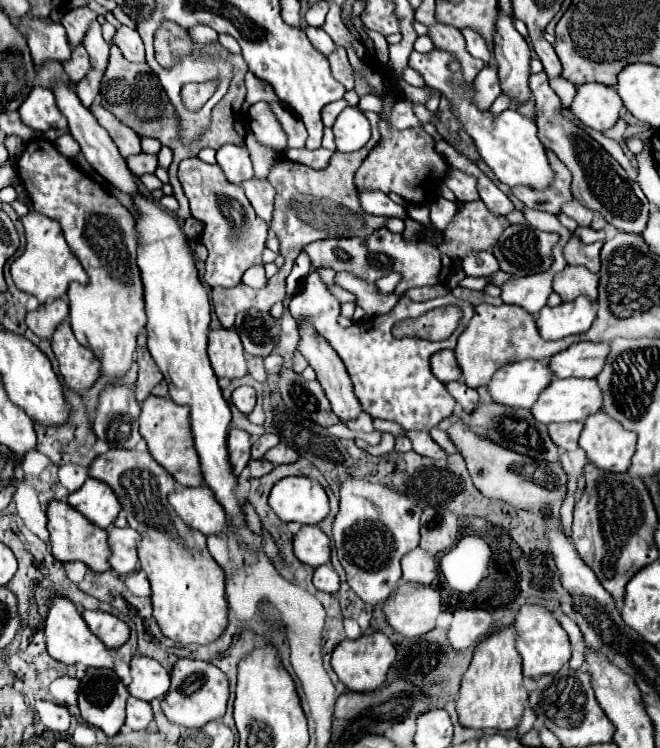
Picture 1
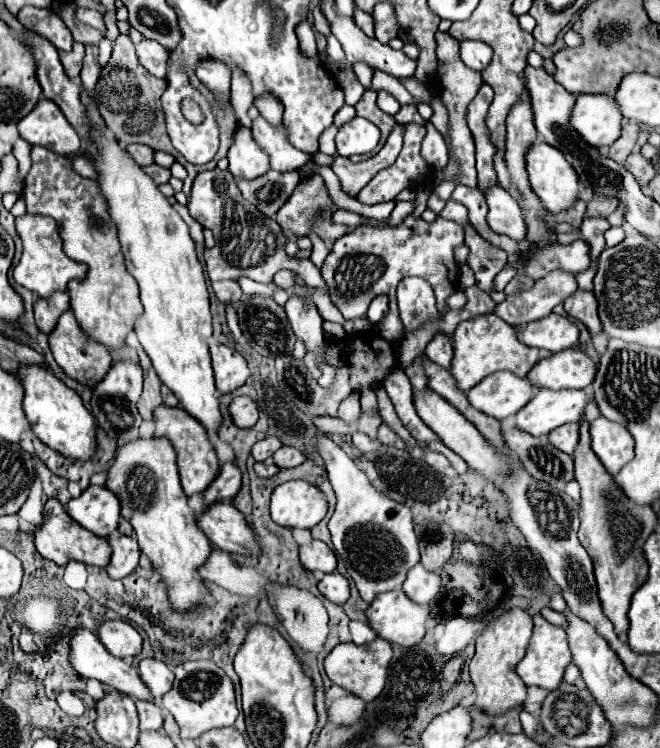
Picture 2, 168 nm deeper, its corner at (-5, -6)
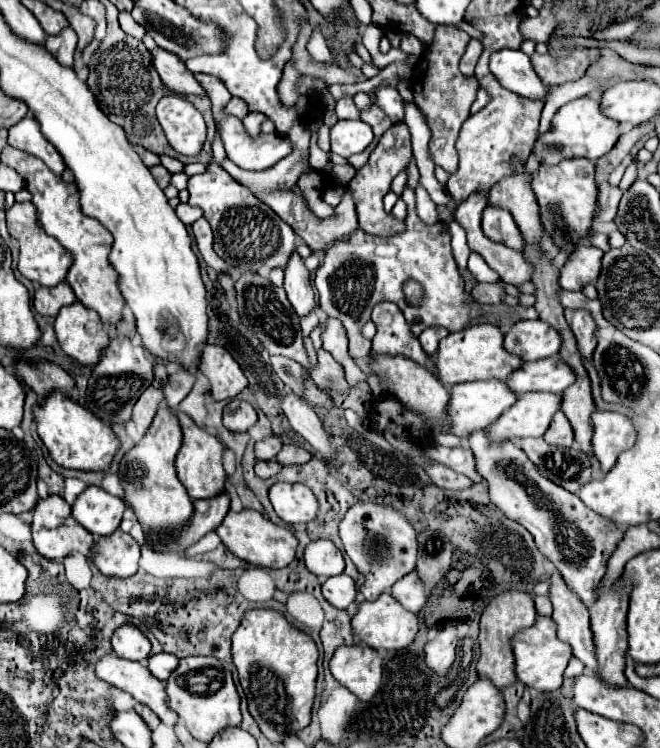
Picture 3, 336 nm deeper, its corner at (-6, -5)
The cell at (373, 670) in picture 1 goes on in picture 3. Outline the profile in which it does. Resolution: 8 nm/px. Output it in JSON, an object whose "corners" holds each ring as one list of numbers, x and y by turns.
{"corners":[[368,645,342,647,330,659,330,671,360,701,370,701,382,683,382,657]]}

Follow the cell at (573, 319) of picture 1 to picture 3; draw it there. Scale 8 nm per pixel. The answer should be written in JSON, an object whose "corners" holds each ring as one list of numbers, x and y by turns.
{"corners":[[518,321,504,335,504,349,522,361,538,361,558,355,562,339,544,321]]}

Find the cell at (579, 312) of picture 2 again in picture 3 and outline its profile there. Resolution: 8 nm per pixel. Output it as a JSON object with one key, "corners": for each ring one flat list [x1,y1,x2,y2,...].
{"corners":[[582,309,580,311,566,311,566,317,568,317,568,325,576,337,576,345,578,345,582,359,592,359,592,353,596,349,594,319,590,317,590,313,586,313]]}

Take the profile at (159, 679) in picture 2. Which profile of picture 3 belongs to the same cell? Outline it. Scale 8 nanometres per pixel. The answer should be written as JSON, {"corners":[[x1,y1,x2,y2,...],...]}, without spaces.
{"corners":[[158,653,158,655,152,655,148,659,148,669,154,677,166,681,170,677,170,673,178,667,178,657,172,655,172,653]]}

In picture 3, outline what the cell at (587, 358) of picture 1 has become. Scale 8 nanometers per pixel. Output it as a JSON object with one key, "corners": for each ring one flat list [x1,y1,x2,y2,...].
{"corners":[[558,357,524,363,506,381,506,385,516,395,522,395,528,391,562,393,572,383,574,383,572,369,568,365,564,365]]}

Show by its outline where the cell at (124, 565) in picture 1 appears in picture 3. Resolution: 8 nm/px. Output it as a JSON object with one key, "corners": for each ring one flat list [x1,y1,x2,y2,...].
{"corners":[[116,529,108,537,96,539,92,545,94,565,112,577,130,577,138,571,140,545,130,533]]}

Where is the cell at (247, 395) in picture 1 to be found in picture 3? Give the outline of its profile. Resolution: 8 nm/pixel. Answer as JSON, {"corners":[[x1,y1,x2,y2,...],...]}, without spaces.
{"corners":[[230,401,224,409,224,425,226,429,230,431,236,431,236,433,244,433,248,431,254,423,258,421,258,415,256,415,256,409,246,403,246,401]]}

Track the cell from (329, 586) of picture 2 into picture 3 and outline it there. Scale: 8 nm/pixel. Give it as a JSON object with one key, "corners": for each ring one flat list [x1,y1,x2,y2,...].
{"corners":[[340,573,336,577,330,577,324,585,322,585,322,593,326,597,326,601,338,609,348,609,348,605,356,599,356,583,352,577]]}

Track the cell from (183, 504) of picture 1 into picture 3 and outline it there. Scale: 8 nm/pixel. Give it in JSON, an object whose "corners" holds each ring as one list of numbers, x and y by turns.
{"corners":[[242,509,240,513,228,511,228,515,224,517,224,521,220,523,220,527,216,529,216,533,220,535,222,543,240,559,244,559,250,565,258,565,258,567,270,567,270,569,282,569,288,563,294,561,296,555,296,547,298,547,298,539,296,535,286,529,280,527,276,523,272,523,270,519,266,519,262,513,252,511,252,509]]}

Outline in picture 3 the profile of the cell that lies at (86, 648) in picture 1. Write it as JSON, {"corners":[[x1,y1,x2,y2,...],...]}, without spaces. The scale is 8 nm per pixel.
{"corners":[[114,653,106,655,96,665,96,675,106,683,130,693,136,701,148,705,164,725,174,727,178,715,168,707,166,683,156,679,146,665,136,661,118,659]]}

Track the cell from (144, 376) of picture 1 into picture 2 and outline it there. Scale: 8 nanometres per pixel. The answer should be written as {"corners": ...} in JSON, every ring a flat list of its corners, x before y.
{"corners":[[141,354,139,360,141,360,143,374,145,374,145,386,143,386,143,394,137,402,137,410,143,416,143,420,151,420,153,410,157,406,161,406,161,380,157,378,157,374,151,366,151,360,145,354]]}

